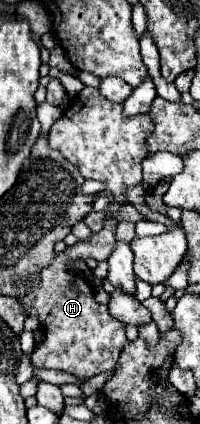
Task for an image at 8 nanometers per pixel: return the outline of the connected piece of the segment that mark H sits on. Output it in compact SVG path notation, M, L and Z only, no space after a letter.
M113 216L105 218L103 230L91 234L89 240L79 240L75 246L67 246L63 252L55 254L55 260L41 272L39 286L31 294L17 298L25 314L39 320L45 334L43 344L39 344L31 354L33 366L63 370L79 378L91 378L117 364L119 354L127 342L125 326L109 314L107 304L97 304L89 282L77 276L69 266L69 262L77 260L99 258L99 256L107 258L115 248L113 246L115 228L117 228L117 218Z

